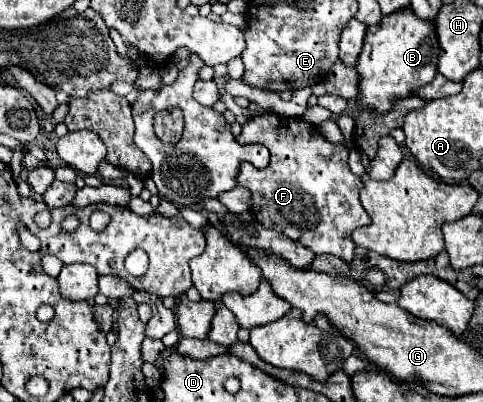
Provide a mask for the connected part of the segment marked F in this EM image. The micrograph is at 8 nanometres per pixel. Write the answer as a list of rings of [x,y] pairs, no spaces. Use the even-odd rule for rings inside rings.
[[[273,112],[251,118],[237,140],[239,144],[263,144],[271,152],[267,168],[257,170],[249,162],[241,164],[239,184],[247,186],[253,194],[251,212],[255,220],[301,242],[317,256],[331,254],[351,262],[355,250],[351,232],[367,226],[371,220],[359,202],[363,180],[347,164],[349,150],[343,144],[325,140],[309,122],[301,118],[285,120]]]

